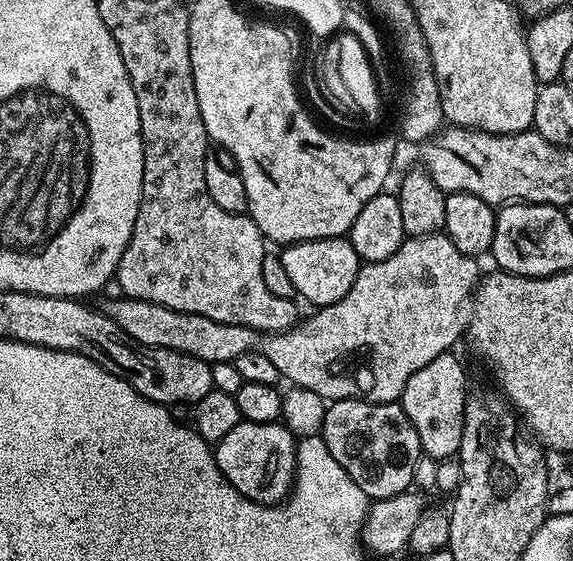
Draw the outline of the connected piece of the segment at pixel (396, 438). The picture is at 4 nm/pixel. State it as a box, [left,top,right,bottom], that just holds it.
[323,399,420,501]

